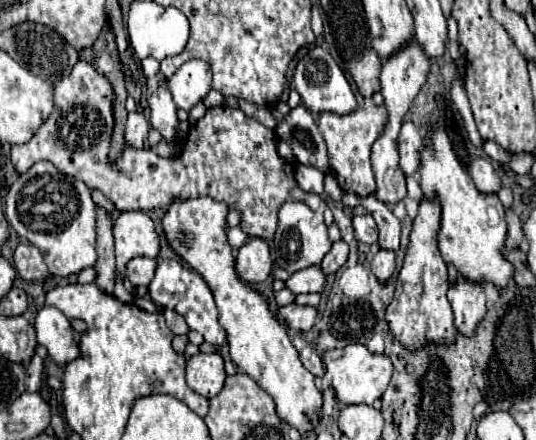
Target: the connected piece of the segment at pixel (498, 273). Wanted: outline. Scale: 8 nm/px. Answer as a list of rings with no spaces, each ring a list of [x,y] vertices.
[[[437,126],[431,132],[429,148],[421,150],[421,188],[427,198],[437,196],[443,208],[439,250],[447,264],[453,264],[463,278],[477,284],[493,284],[497,290],[505,288],[513,278],[513,264],[505,260],[503,248],[507,238],[505,208],[495,194],[481,194],[467,170],[459,164],[447,132]]]

